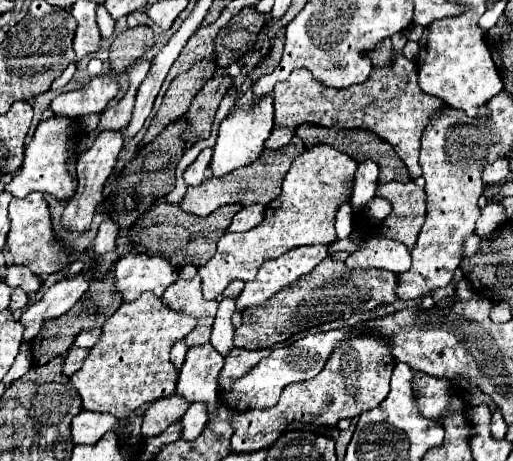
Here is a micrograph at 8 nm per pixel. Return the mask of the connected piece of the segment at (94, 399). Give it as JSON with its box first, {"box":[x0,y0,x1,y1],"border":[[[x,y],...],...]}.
{"box":[70,293,196,415],"border":[[[144,293],[132,303],[124,303],[102,327],[102,337],[96,347],[90,349],[82,369],[70,377],[70,383],[78,389],[84,409],[110,411],[112,415],[128,415],[152,399],[170,397],[176,389],[178,371],[170,361],[170,349],[176,341],[184,339],[196,327],[192,315],[176,315],[168,311],[162,299]]]}

